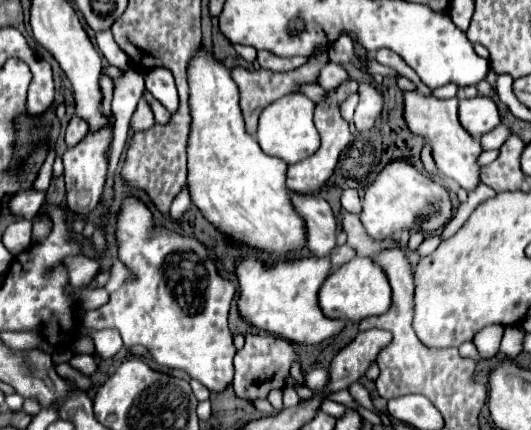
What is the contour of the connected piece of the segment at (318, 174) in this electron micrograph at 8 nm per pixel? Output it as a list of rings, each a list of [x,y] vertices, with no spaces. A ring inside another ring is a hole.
[[[346,80],[342,82],[336,90],[330,90],[326,92],[326,98],[322,102],[316,104],[314,108],[314,124],[316,124],[316,130],[320,132],[320,148],[308,158],[308,160],[302,160],[300,164],[290,164],[288,170],[286,170],[286,184],[292,192],[298,192],[298,194],[308,194],[308,192],[318,192],[320,186],[332,176],[334,168],[336,168],[336,162],[340,158],[340,152],[352,142],[352,134],[350,134],[350,128],[348,128],[348,122],[340,116],[340,104],[350,96],[354,88],[354,80]]]

